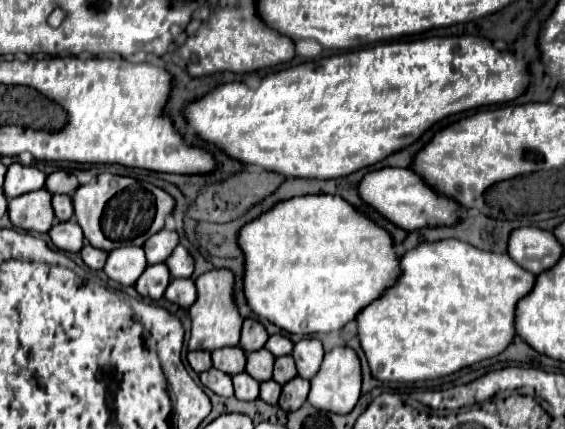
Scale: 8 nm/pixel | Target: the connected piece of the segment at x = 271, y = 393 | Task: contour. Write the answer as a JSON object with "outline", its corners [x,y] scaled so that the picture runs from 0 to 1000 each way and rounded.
{"outline":[[[473,886],[462,890],[462,932],[469,932],[473,942],[490,942],[494,918],[497,918],[497,895],[490,895],[487,886]]]}

